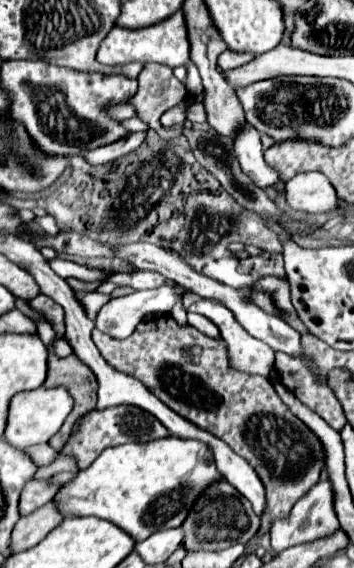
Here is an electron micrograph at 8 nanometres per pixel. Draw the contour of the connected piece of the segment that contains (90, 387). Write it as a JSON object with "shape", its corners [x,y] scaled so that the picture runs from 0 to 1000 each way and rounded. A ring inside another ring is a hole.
{"shape":[[[144,623],[133,641],[138,641],[133,669],[121,680],[127,683],[155,683],[155,680],[195,683],[195,690],[212,704],[212,715],[184,743],[212,746],[234,729],[246,729],[251,722],[268,718],[268,708],[274,708],[268,658],[218,627],[161,630]]]}

